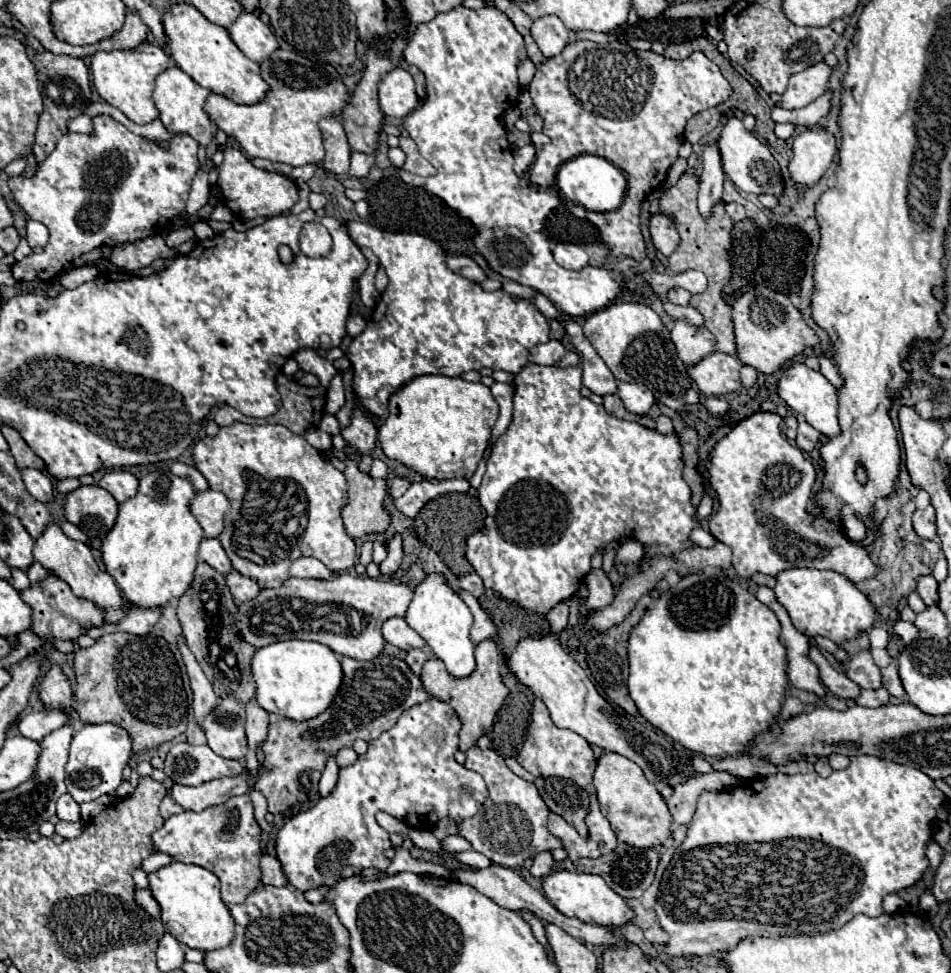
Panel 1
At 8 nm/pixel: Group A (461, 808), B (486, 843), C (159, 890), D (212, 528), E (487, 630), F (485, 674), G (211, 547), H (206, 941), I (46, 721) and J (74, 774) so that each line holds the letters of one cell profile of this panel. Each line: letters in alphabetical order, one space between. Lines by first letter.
A
B
C H
D
E
F
G
I
J

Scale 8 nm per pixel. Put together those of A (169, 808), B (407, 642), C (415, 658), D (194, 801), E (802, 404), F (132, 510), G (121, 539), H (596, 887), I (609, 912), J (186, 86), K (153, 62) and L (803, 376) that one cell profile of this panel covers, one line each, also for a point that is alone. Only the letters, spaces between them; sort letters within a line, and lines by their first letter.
A
B
C
D
E L
F G
H I
J
K

